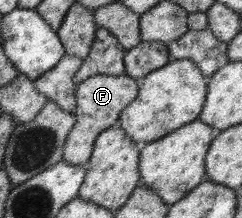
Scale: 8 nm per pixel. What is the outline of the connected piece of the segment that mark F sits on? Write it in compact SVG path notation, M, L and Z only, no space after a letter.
M122 74L117 76L95 75L77 84L75 90L76 108L73 111L76 120L75 125L67 134L62 153L63 162L79 166L87 163L97 136L102 131L113 127L119 119L121 110L124 110L137 97L139 83Z

